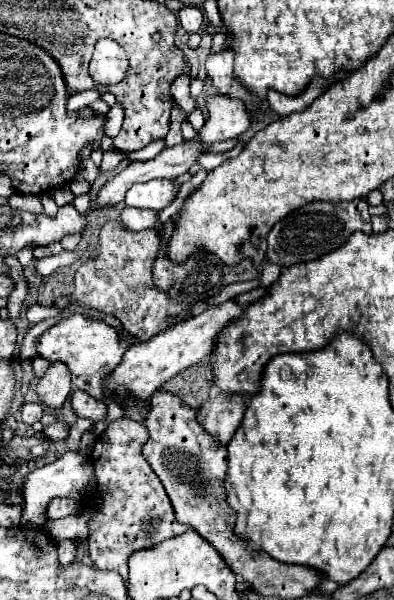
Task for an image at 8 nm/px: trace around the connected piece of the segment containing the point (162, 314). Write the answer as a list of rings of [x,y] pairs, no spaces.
[[[118,221],[104,223],[104,227],[100,229],[100,251],[94,259],[88,259],[78,267],[76,279],[74,279],[74,291],[68,295],[68,301],[80,301],[80,305],[84,307],[92,307],[104,315],[116,317],[124,325],[124,331],[134,335],[140,341],[148,341],[156,333],[162,333],[164,329],[168,329],[168,325],[172,325],[170,321],[172,317],[186,319],[192,313],[192,307],[196,301],[192,303],[172,301],[172,297],[168,297],[168,293],[160,293],[160,289],[156,289],[156,283],[152,281],[152,265],[158,253],[158,245],[160,245],[160,235],[156,231],[134,233],[124,229]]]

